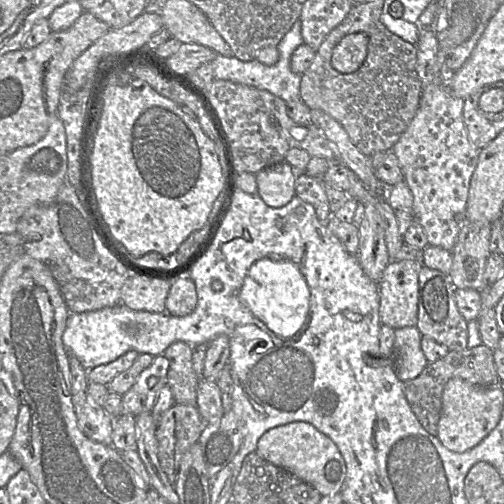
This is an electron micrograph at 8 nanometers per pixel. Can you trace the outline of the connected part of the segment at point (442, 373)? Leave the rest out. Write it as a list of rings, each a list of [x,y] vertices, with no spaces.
[[[484,344],[465,350],[449,351],[443,358],[428,363],[417,377],[403,382],[404,395],[412,412],[422,427],[433,436],[438,435],[444,387],[451,378],[455,377],[478,387],[491,387],[501,383],[496,371],[493,351]]]

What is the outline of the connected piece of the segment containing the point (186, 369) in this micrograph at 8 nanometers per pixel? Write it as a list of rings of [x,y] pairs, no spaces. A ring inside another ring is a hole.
[[[183,341],[174,342],[165,349],[163,355],[169,361],[167,383],[175,402],[197,405],[200,378],[193,369],[192,345]]]

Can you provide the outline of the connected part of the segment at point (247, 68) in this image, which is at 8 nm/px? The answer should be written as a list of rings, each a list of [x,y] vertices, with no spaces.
[[[298,19],[277,45],[279,51],[279,60],[276,64],[267,66],[259,62],[257,59],[246,62],[241,61],[235,56],[225,57],[218,54],[211,62],[215,79],[228,80],[234,83],[244,84],[261,90],[266,90],[283,99],[286,103],[293,100],[299,100],[302,75],[295,74],[291,71],[290,61],[293,52],[303,43],[301,20]]]

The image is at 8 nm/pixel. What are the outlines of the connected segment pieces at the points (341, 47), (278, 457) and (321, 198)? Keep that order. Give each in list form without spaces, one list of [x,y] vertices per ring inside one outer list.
[[[363,32],[346,35],[334,48],[331,64],[342,74],[353,73],[366,59],[369,38]]]
[[[296,421],[266,431],[258,440],[256,452],[266,461],[306,482],[322,496],[340,493],[347,469],[336,444],[310,423]]]
[[[297,173],[295,195],[313,206],[317,218],[322,223],[327,222],[332,215],[324,186],[319,179],[306,173]]]

